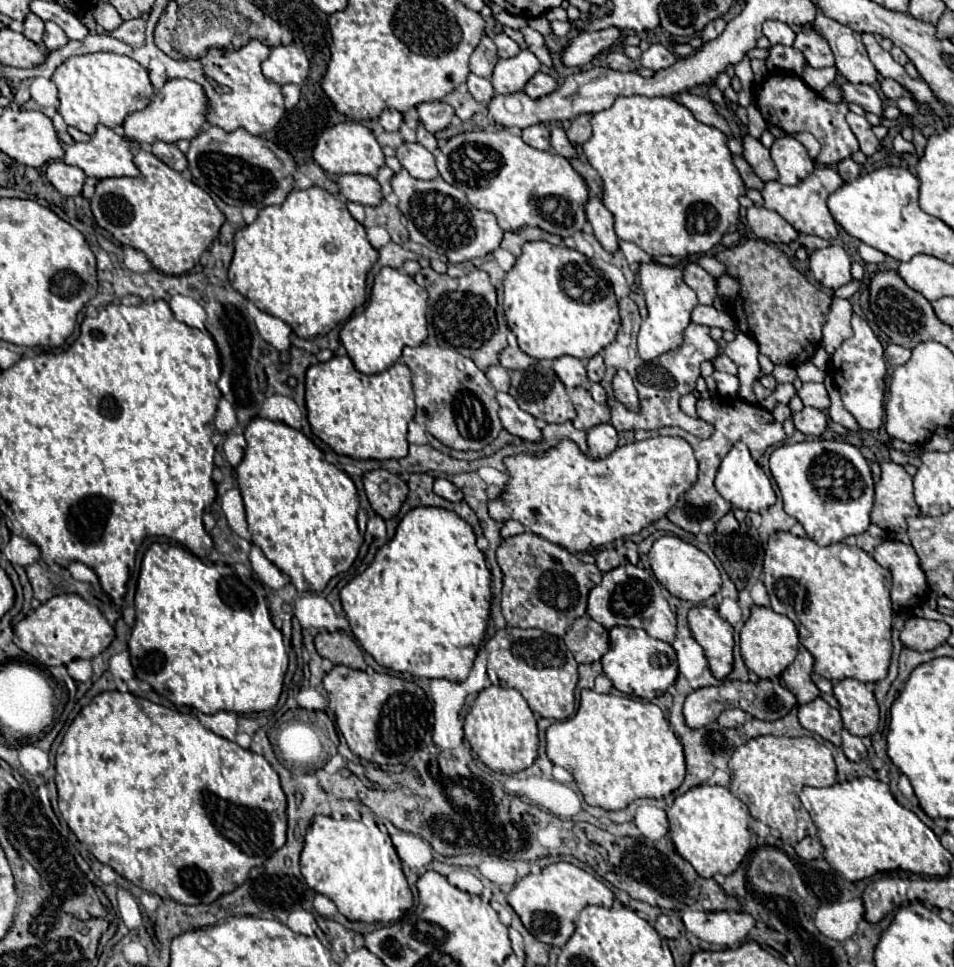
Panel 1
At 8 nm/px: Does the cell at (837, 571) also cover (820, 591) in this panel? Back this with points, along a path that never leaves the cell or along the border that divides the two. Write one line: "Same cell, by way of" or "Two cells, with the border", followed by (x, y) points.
Same cell, by way of (836, 588)

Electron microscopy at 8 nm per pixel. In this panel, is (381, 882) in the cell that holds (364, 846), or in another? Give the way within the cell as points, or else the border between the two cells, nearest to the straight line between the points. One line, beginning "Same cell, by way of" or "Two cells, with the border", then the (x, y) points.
Same cell, by way of (374, 877)

